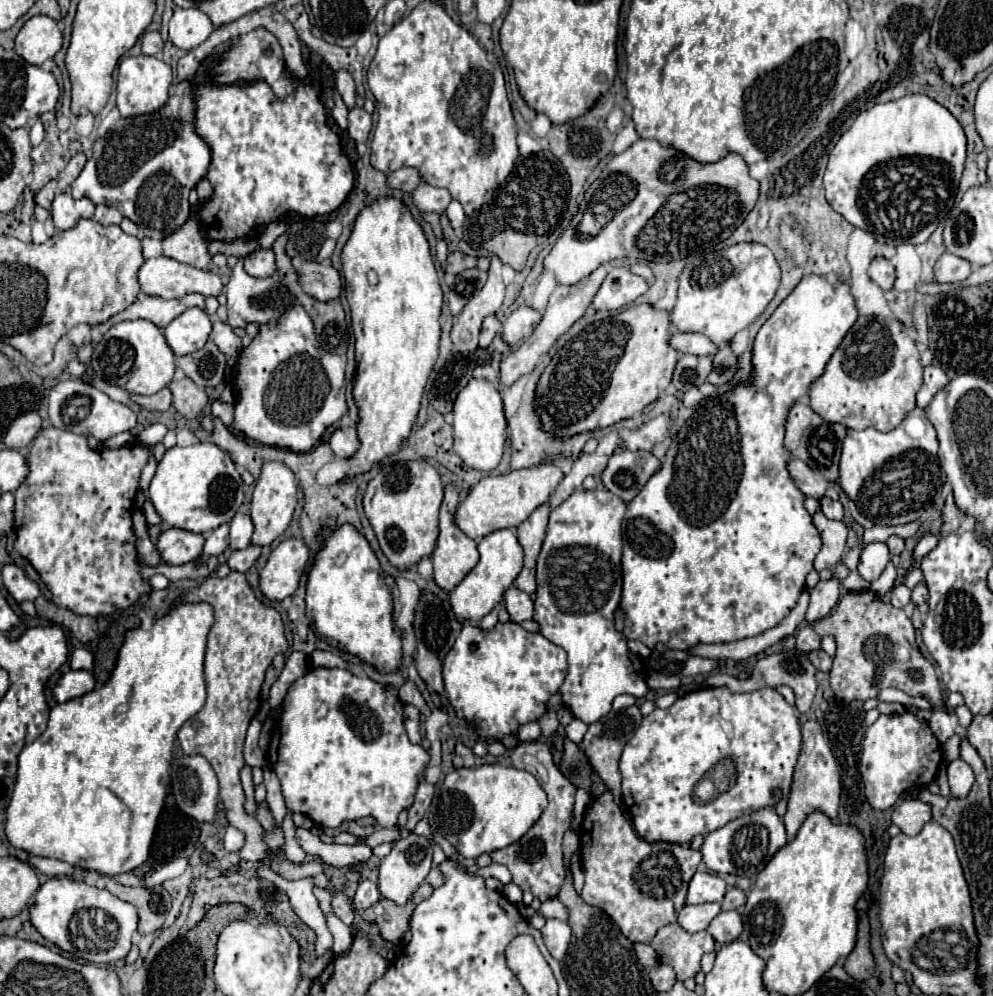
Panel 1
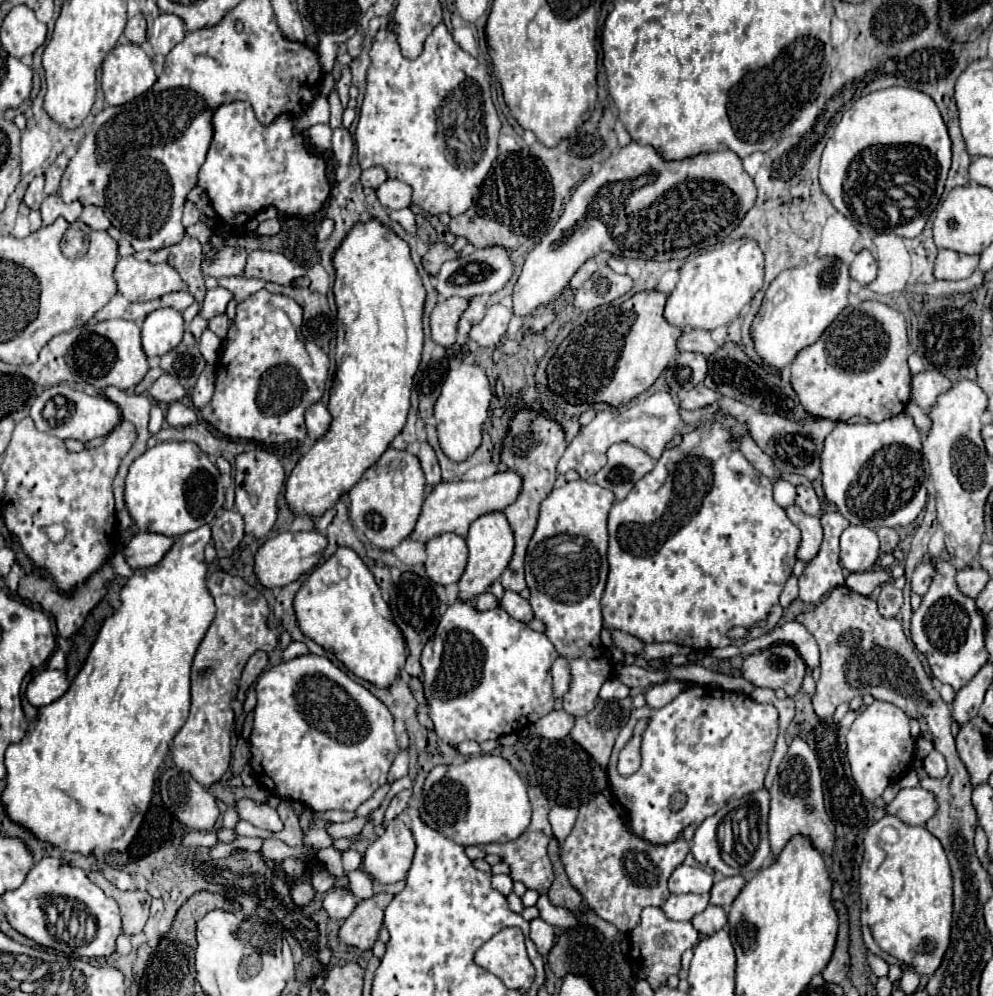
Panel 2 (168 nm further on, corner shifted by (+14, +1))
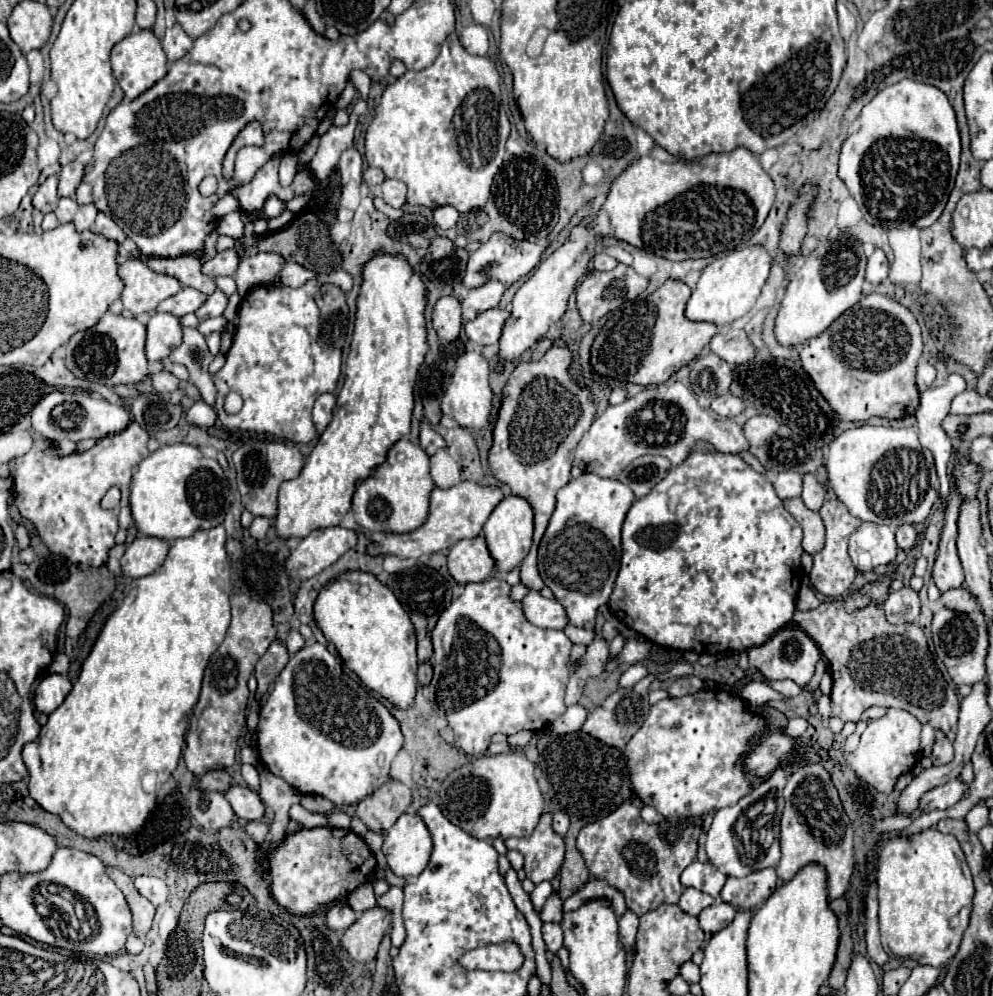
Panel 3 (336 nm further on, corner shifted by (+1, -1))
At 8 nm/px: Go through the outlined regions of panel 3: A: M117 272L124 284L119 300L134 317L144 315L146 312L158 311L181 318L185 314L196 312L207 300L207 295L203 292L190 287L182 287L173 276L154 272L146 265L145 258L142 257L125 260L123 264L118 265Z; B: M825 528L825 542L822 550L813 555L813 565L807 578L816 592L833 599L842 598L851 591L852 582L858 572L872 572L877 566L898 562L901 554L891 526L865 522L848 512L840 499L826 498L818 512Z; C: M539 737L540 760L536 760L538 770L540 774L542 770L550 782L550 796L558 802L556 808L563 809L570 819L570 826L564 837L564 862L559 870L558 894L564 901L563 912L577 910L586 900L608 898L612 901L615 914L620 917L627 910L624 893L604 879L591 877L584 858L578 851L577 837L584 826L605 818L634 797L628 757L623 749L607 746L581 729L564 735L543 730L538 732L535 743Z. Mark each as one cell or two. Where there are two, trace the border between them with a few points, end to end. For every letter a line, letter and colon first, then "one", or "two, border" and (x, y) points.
A: two, border (183, 287), (176, 293), (166, 297), (155, 308), (156, 310)
B: two, border (863, 521), (849, 536), (847, 546), (847, 553), (853, 566), (858, 571)
C: two, border (591, 877), (568, 897), (563, 899)

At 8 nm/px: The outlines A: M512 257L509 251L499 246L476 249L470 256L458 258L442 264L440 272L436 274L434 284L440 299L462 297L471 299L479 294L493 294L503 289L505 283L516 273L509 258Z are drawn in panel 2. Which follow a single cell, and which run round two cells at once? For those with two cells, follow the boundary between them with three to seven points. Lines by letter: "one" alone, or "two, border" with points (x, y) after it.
A: one

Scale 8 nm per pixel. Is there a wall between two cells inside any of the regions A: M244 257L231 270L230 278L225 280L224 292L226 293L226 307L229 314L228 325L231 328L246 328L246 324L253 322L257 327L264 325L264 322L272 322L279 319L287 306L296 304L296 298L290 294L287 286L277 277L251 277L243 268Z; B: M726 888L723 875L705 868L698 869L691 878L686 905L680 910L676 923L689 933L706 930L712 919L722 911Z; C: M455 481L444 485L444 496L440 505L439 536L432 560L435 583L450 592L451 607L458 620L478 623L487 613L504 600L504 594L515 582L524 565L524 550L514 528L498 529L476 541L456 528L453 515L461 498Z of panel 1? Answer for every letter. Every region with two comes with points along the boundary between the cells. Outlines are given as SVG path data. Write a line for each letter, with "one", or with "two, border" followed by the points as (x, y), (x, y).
A: one
B: two, border (721, 903), (707, 901), (686, 904)
C: two, border (477, 541), (478, 560), (450, 592)

